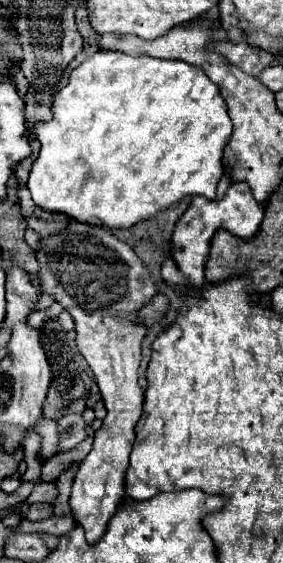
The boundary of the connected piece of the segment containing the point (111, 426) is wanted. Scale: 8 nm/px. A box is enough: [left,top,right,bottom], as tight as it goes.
[37,251,155,545]

